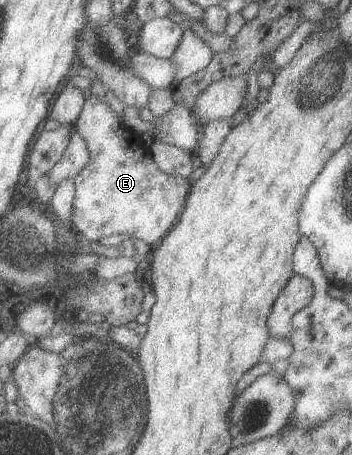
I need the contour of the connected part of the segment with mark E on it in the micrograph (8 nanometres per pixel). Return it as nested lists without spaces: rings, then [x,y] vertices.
[[[69,84],[66,89],[62,91],[59,95],[59,99],[55,102],[53,110],[51,112],[51,118],[56,119],[62,125],[77,125],[80,128],[80,132],[82,132],[82,136],[86,138],[89,142],[90,152],[92,152],[92,162],[78,174],[75,178],[76,184],[76,198],[74,200],[74,226],[75,229],[80,234],[80,239],[88,239],[94,242],[98,242],[100,239],[112,236],[113,234],[124,234],[126,237],[133,237],[134,239],[143,239],[150,246],[156,246],[156,244],[160,244],[163,240],[176,228],[177,223],[181,219],[181,215],[186,210],[188,201],[191,199],[191,192],[194,187],[191,180],[188,177],[180,177],[174,176],[172,174],[168,174],[164,172],[156,158],[154,158],[154,151],[146,142],[144,142],[144,138],[137,131],[134,131],[131,127],[126,125],[122,116],[106,102],[99,95],[92,95],[88,100],[86,99],[86,92],[84,89],[78,88],[78,86],[74,86],[74,84]]]

